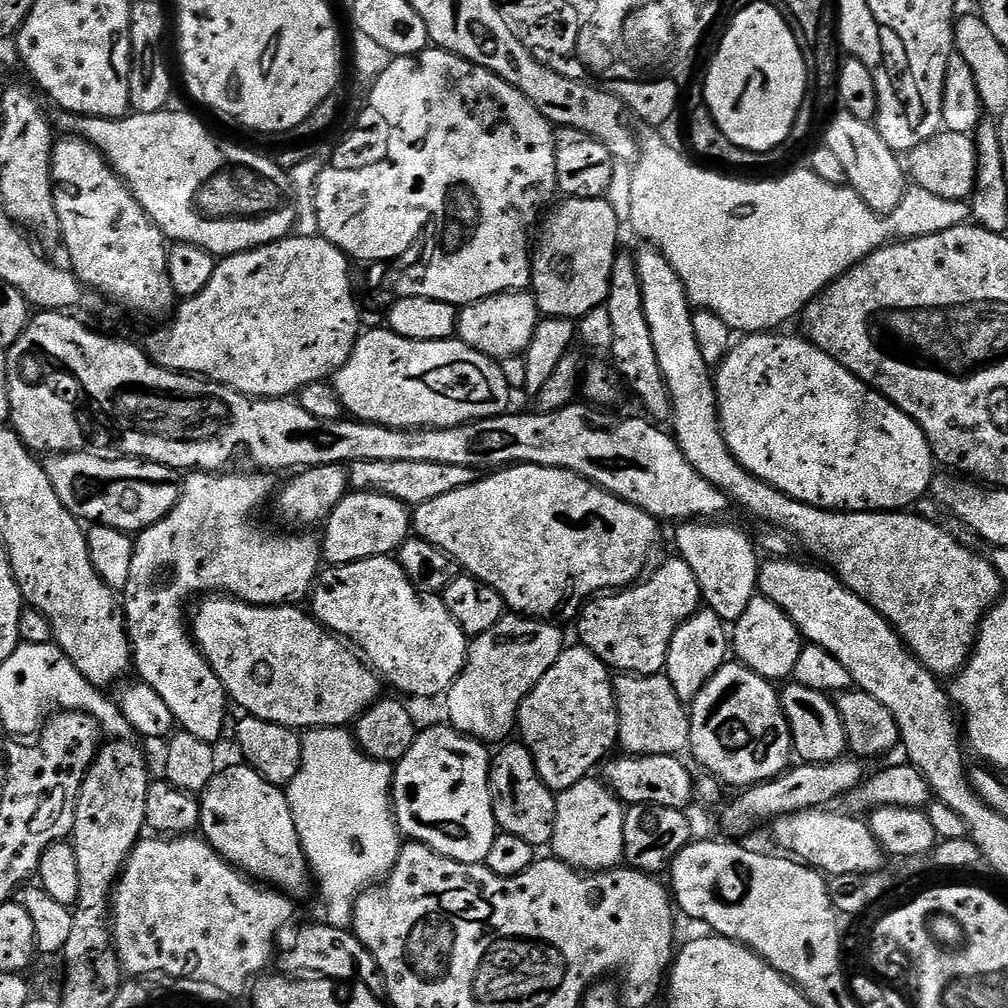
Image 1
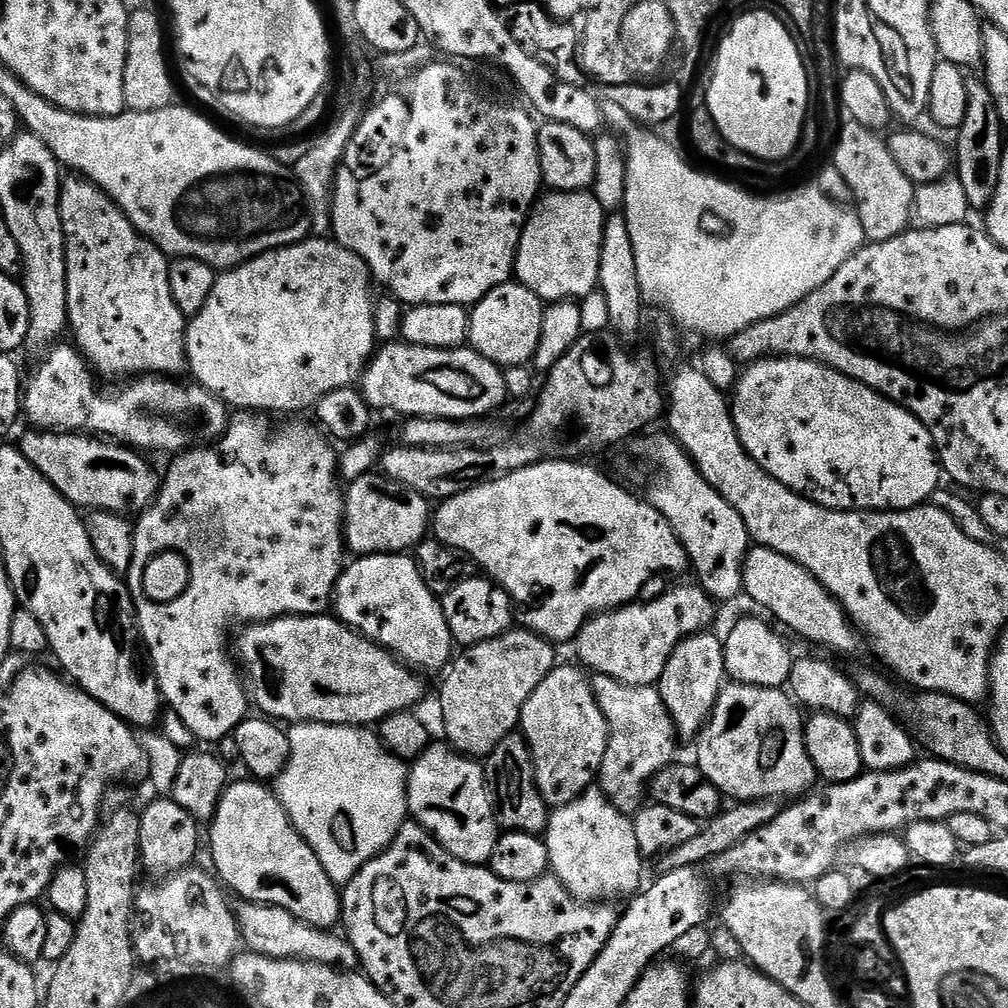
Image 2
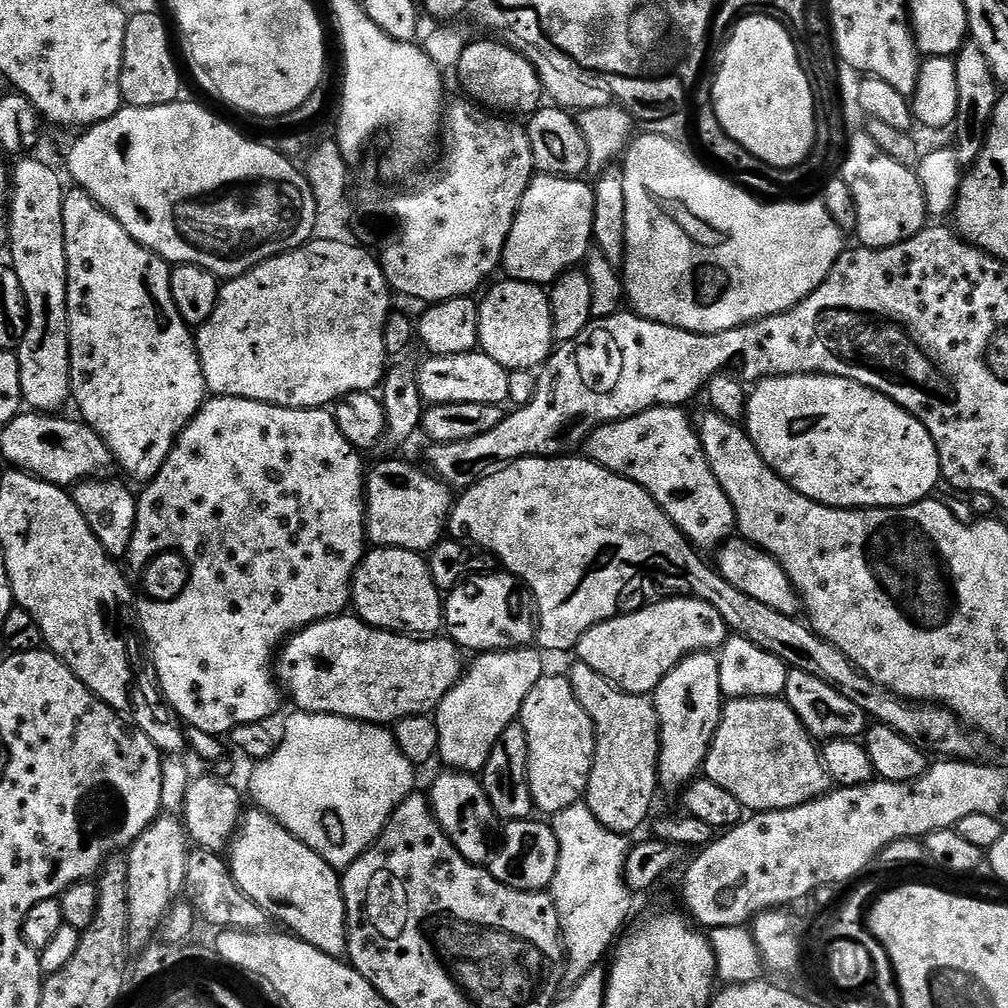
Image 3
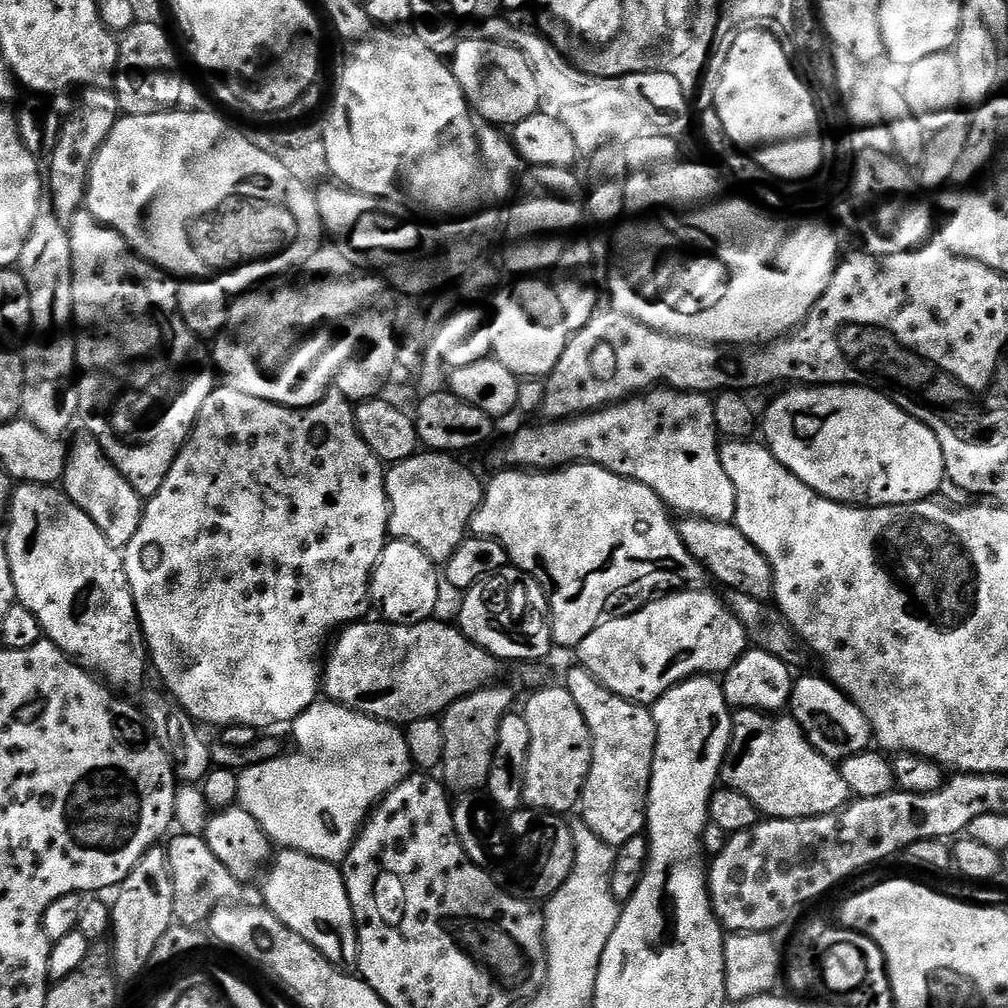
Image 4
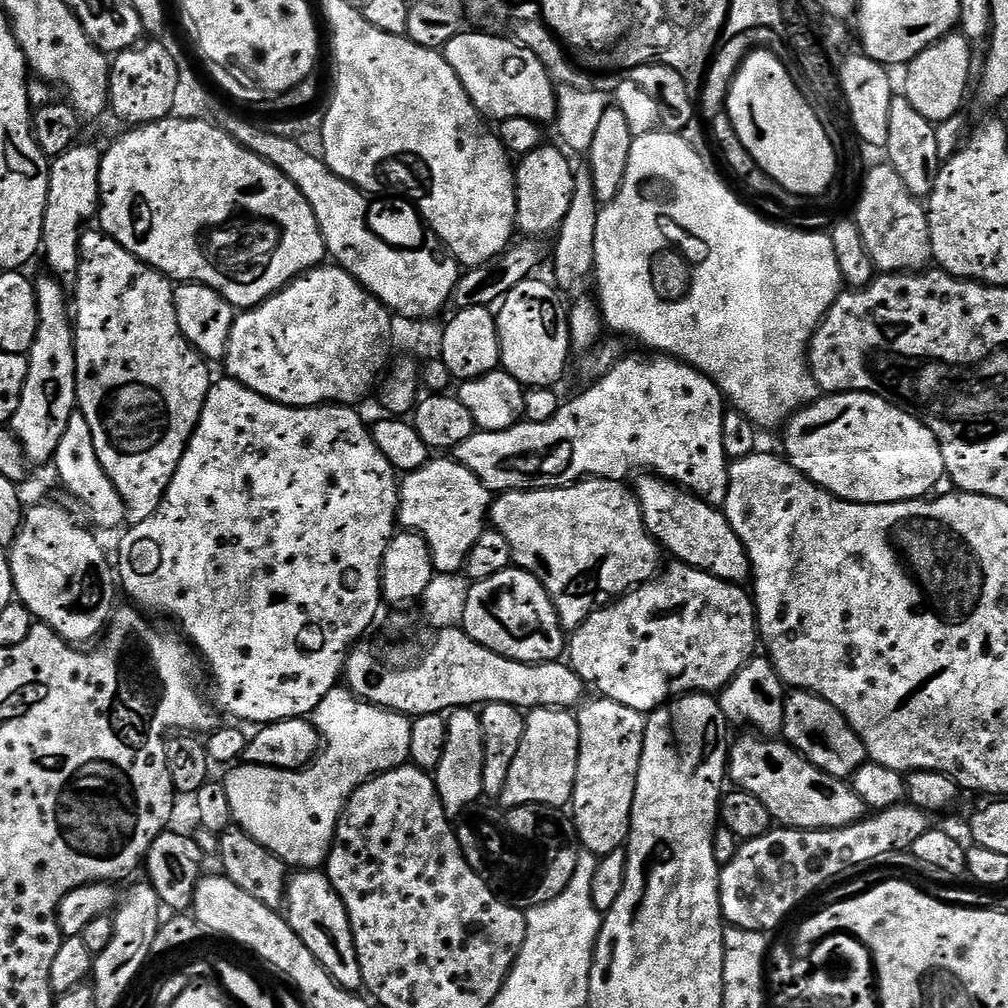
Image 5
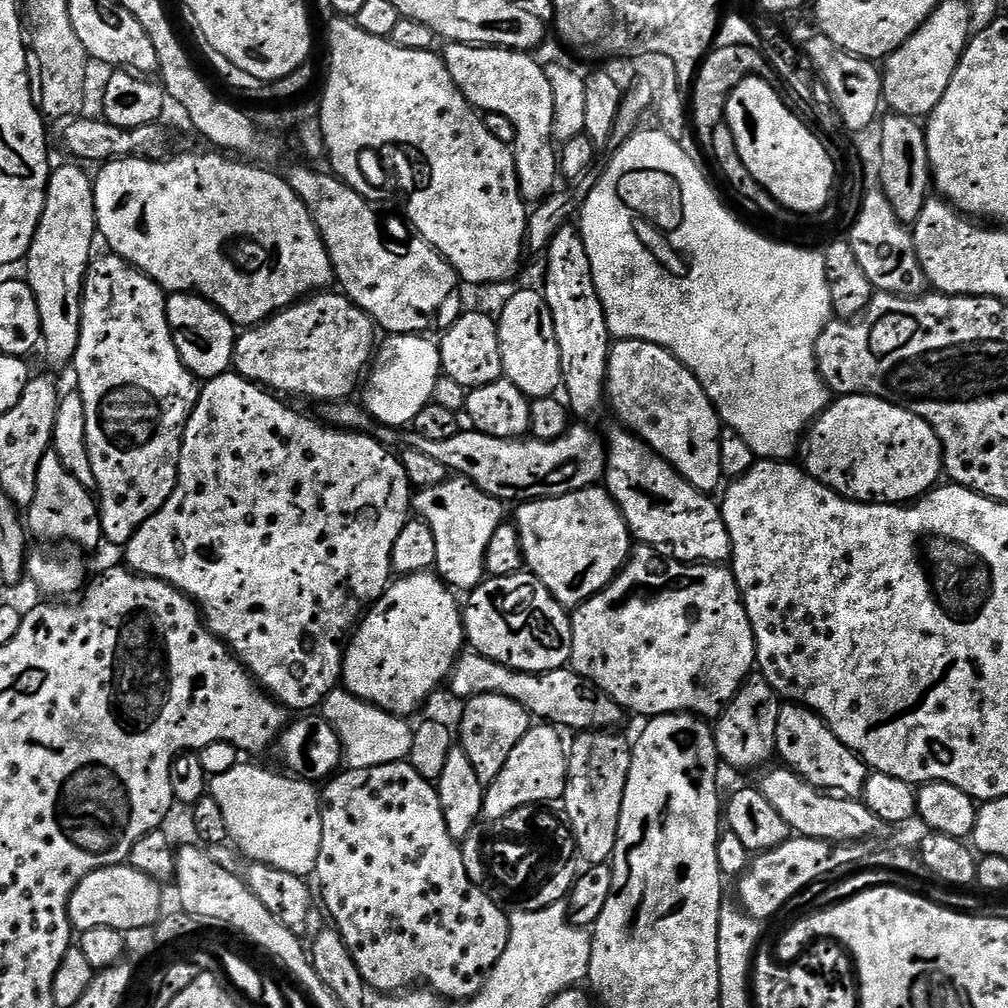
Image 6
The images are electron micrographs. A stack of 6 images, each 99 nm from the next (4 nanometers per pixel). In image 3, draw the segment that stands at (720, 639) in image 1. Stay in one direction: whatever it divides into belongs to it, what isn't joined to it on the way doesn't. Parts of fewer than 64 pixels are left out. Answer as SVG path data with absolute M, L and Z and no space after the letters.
M695 652L693 656L678 662L678 666L674 666L674 670L670 670L666 678L662 678L655 690L654 703L660 719L660 778L665 785L668 783L687 786L697 779L698 773L703 769L710 742L720 725L720 712L726 703L718 678L719 669L719 659L712 652Z

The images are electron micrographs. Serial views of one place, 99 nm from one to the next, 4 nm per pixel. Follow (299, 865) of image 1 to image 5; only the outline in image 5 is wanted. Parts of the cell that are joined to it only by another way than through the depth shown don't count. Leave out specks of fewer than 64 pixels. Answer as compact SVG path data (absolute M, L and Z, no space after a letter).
M300 870L289 879L286 885L286 919L294 934L302 938L306 950L314 954L316 961L327 970L330 978L334 978L339 988L354 993L364 988L348 911L323 871Z

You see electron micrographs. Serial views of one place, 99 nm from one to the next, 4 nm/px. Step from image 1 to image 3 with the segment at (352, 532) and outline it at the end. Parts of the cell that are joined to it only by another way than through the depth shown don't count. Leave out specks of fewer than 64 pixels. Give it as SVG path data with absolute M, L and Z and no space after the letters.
M384 460L367 473L364 502L364 531L369 545L428 554L445 539L454 492L435 476L419 472L404 460Z

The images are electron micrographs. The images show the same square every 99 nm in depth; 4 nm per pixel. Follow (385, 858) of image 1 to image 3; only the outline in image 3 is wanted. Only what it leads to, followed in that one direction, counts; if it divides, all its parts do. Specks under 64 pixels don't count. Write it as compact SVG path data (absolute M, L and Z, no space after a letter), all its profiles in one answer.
M293 713L284 724L284 737L279 737L276 749L253 767L248 792L259 811L273 816L332 868L343 870L377 840L394 809L413 795L418 768L398 750L395 735L387 727L330 714Z

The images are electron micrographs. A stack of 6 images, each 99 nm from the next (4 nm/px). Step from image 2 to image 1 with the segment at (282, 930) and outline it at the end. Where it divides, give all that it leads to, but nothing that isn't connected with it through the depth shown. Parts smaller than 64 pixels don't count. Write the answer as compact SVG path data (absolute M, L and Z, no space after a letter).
M327 922L304 924L301 928L295 928L283 937L284 957L281 958L280 964L284 968L289 968L284 970L292 974L311 974L316 978L337 982L352 980L351 982L365 984L375 996L385 995L384 975L378 970L370 950L362 946L355 932L346 928L335 928Z

